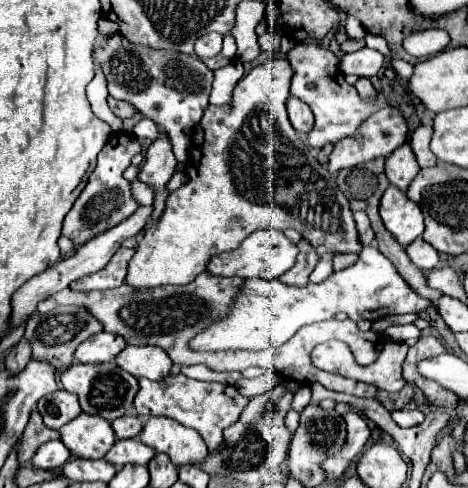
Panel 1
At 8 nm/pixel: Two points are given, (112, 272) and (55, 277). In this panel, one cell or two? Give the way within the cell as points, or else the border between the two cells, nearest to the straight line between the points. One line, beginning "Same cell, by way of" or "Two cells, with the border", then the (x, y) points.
Two cells, with the border (69, 287), (74, 280), (85, 278), (90, 274), (95, 274), (98, 270), (102, 270), (121, 248)

